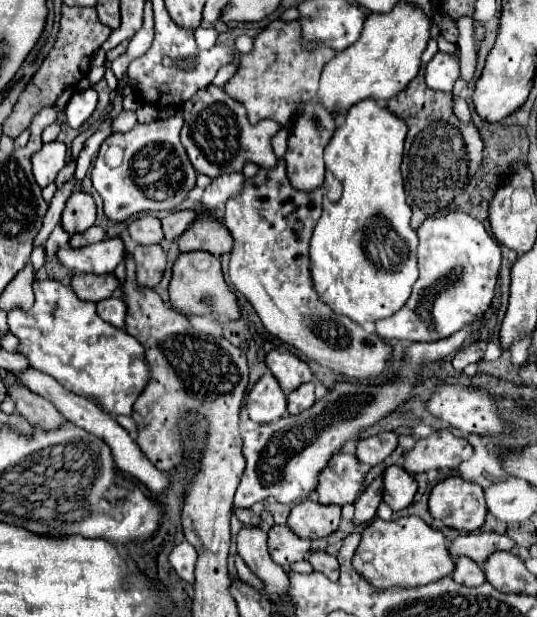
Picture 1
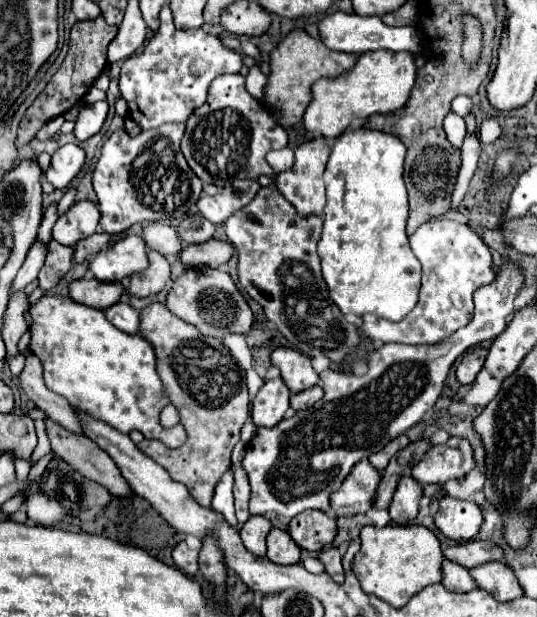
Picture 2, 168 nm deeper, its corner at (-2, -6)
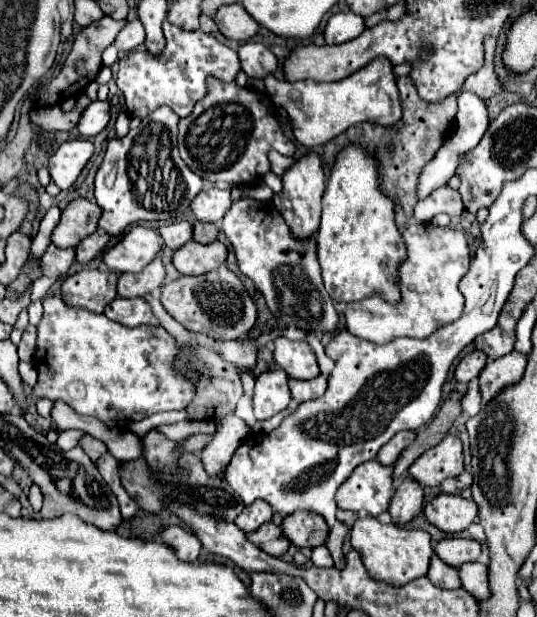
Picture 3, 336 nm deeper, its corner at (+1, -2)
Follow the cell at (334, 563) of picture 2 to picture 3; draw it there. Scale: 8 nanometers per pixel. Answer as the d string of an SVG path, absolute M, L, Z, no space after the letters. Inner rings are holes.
M336 522L328 534L328 550L332 552L332 558L336 562L336 568L344 568L346 560L344 560L344 554L342 554L342 544L344 544L344 538L348 534L348 526L344 522Z

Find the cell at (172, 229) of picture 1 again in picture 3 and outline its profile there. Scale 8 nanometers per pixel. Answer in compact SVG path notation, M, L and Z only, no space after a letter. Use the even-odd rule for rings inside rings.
M194 222L194 240L200 244L212 244L218 240L218 226L206 222Z

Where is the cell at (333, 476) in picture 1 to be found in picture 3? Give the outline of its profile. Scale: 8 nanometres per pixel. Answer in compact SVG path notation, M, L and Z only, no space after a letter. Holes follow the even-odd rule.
M378 460L360 464L356 472L338 488L336 502L342 510L368 512L378 516L388 510L392 498L392 468L382 466Z

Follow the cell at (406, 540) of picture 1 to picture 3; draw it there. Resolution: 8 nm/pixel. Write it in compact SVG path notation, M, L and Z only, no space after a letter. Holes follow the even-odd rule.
M372 516L358 518L350 530L350 542L352 548L362 556L364 566L368 568L370 576L374 580L386 580L388 584L402 586L412 582L414 578L426 576L430 556L434 554L430 546L430 534L424 530L408 530L400 528L396 524L382 524Z

